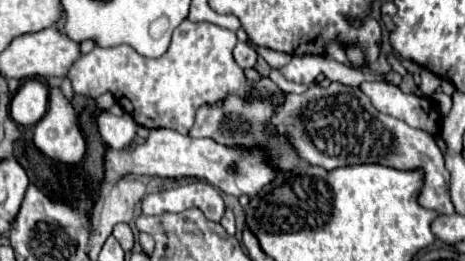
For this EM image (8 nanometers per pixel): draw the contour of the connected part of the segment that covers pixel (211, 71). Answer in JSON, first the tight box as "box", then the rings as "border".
{"box":[69,19,249,131],"border":[[[185,19],[173,31],[171,45],[163,57],[147,59],[129,45],[107,49],[95,47],[71,65],[69,79],[77,95],[99,97],[109,91],[115,101],[147,129],[169,127],[175,131],[189,131],[199,105],[217,103],[227,93],[249,95],[249,81],[231,55],[235,43],[235,31],[213,23],[193,23]]]}

